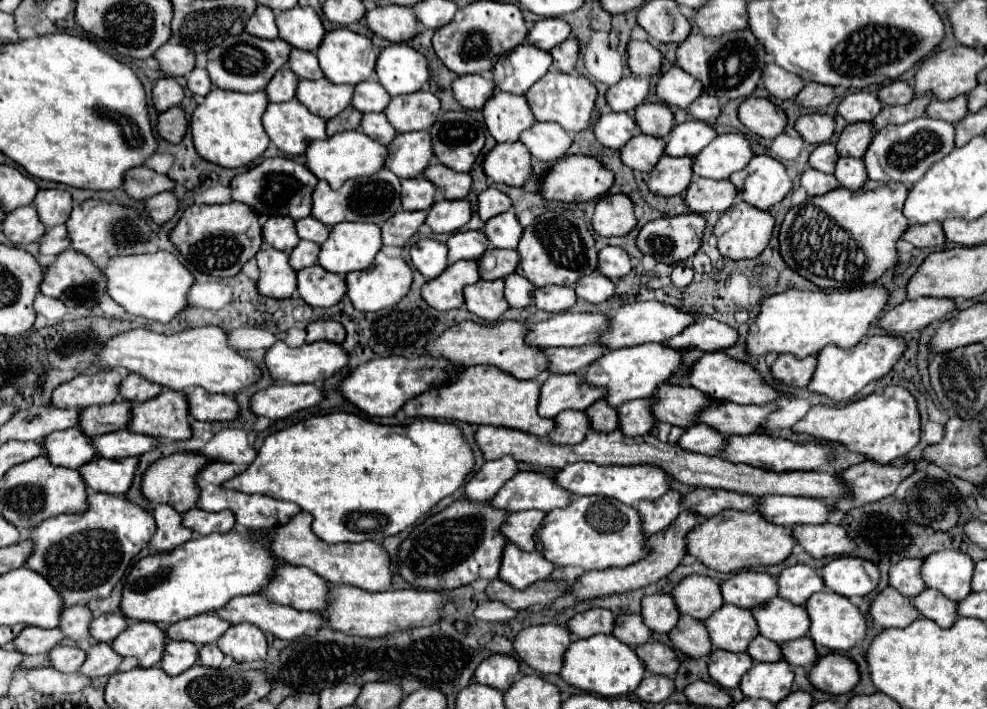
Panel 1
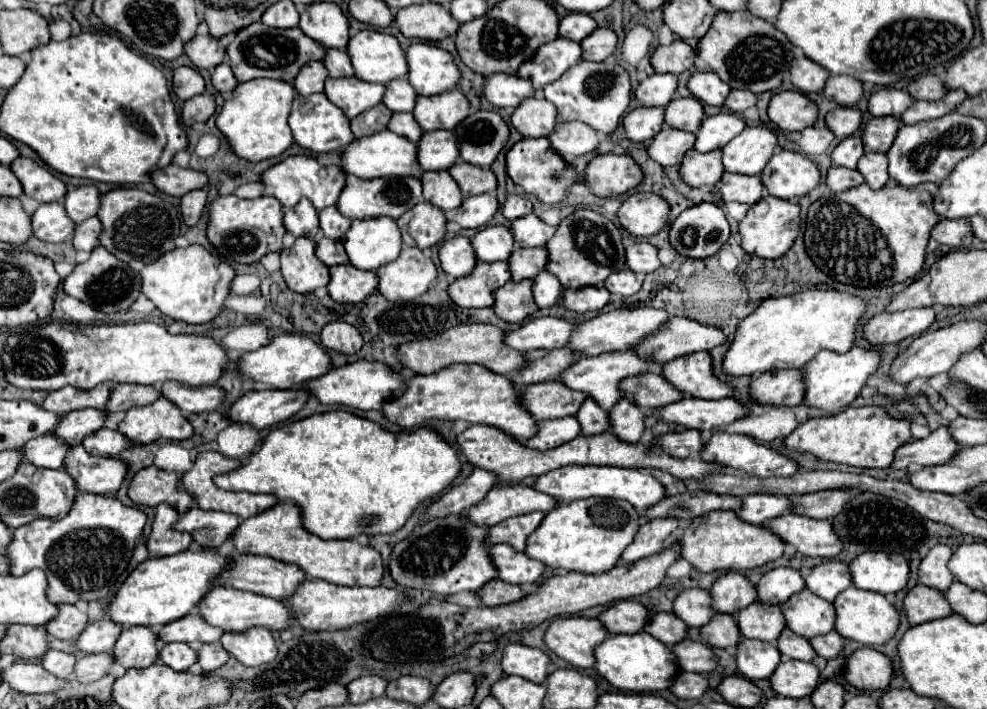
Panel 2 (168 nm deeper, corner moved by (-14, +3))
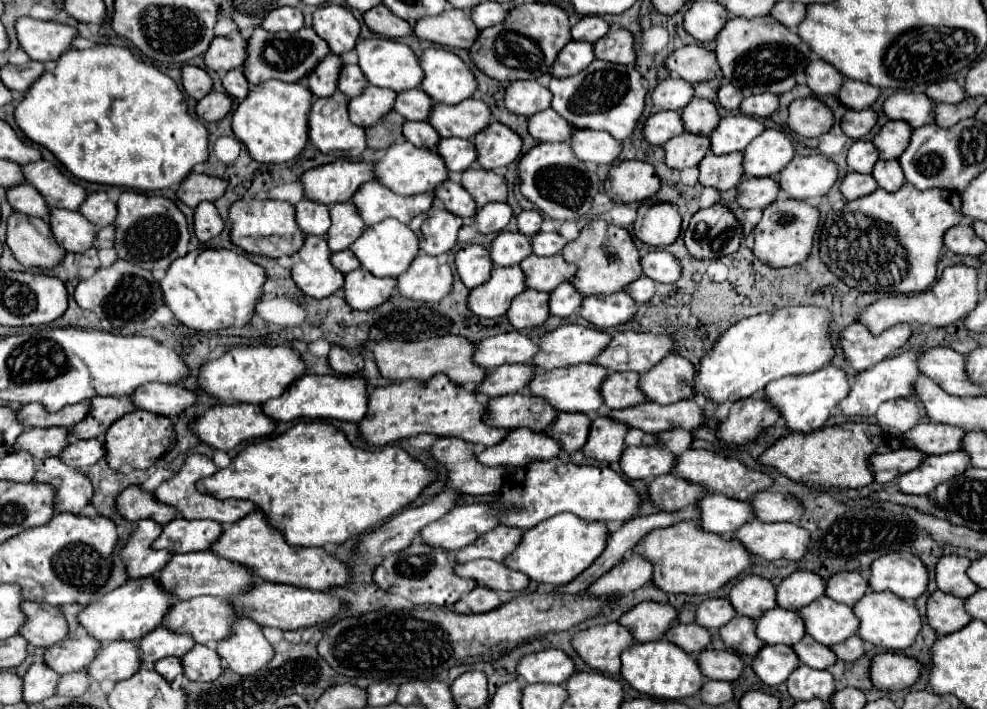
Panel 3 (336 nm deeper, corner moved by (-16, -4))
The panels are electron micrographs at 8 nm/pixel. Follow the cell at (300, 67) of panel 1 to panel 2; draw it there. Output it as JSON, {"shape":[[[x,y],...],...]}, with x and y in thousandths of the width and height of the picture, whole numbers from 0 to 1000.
{"shape":[[[330,71],[328,90],[332,96],[334,110],[357,110],[359,96],[355,96],[355,79],[349,71]]]}

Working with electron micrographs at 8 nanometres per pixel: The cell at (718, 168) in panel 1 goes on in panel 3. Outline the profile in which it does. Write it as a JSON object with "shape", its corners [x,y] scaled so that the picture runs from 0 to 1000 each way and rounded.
{"shape":[[[776,182],[754,213],[754,250],[786,250],[804,221],[800,193],[786,182]]]}

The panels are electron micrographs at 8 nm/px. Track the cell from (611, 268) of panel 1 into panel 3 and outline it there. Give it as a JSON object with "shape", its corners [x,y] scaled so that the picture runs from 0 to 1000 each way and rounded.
{"shape":[[[659,354],[648,365],[650,388],[667,399],[683,399],[689,391],[689,374],[677,354]]]}

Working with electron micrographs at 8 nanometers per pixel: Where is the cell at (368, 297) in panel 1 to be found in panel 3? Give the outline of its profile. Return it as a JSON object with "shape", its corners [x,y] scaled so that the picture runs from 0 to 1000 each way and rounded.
{"shape":[[[424,357],[417,374],[401,391],[401,408],[417,425],[446,425],[458,405],[458,379],[444,362]]]}

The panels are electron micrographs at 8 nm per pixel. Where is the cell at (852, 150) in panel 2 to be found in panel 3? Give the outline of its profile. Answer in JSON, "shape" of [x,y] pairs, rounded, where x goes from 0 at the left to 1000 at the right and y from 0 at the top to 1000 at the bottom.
{"shape":[[[867,199],[859,210],[857,230],[867,244],[883,244],[888,227],[890,227],[890,213],[883,205],[883,199]]]}

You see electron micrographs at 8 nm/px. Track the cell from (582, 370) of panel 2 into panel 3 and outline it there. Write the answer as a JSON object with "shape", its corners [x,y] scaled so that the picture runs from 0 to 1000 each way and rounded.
{"shape":[[[588,512],[588,518],[569,518],[569,520],[559,520],[551,526],[543,526],[539,540],[535,543],[539,557],[551,560],[563,574],[565,580],[573,583],[608,583],[612,577],[612,560],[608,554],[610,540],[618,532],[618,520],[602,512]]]}

